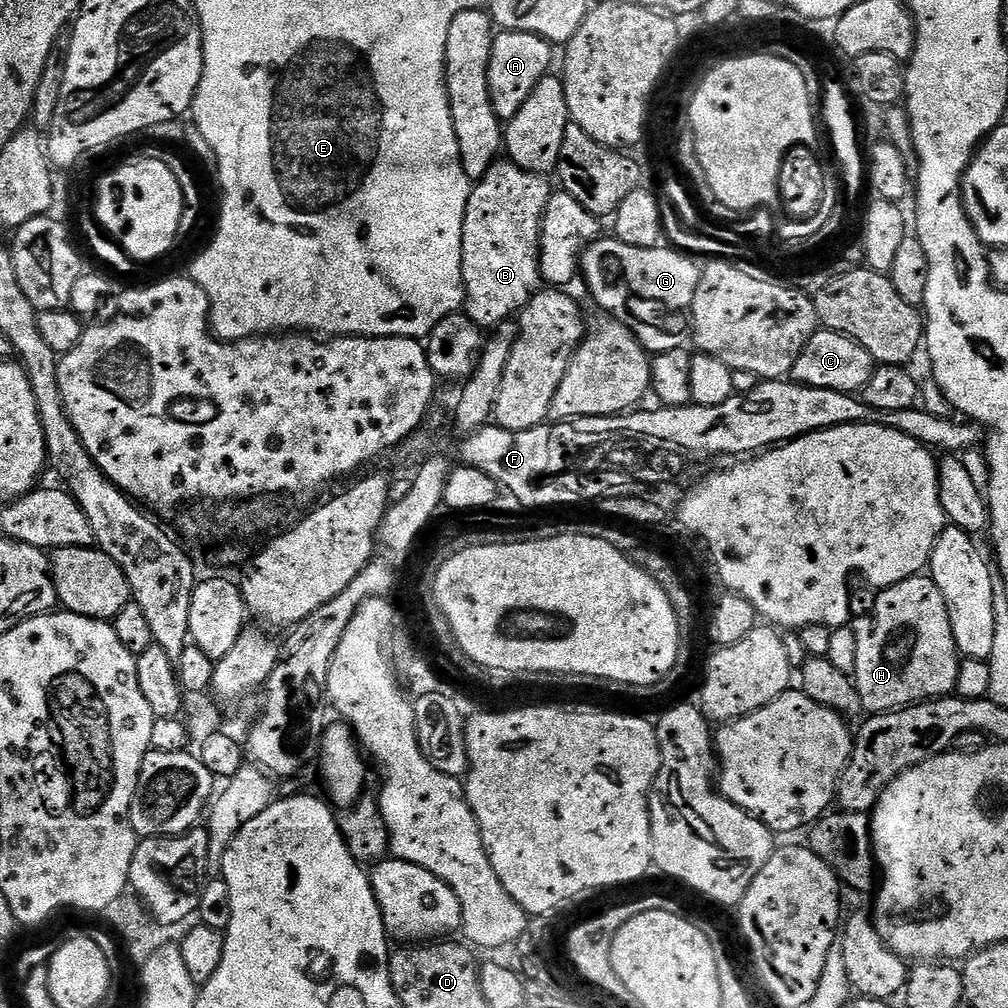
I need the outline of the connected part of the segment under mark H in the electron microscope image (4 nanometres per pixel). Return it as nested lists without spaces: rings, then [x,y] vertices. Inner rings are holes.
[[[931,575],[911,576],[894,586],[877,591],[875,595],[872,613],[869,616],[857,615],[857,620],[854,620],[858,638],[858,666],[854,679],[863,711],[868,714],[894,712],[910,704],[953,695],[962,657],[956,650],[954,630],[950,630],[950,614],[946,610],[942,590],[938,590]]]

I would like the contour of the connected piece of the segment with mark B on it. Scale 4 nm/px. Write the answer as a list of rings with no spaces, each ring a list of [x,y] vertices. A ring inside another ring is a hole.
[[[507,158],[497,159],[496,163],[486,170],[484,177],[472,185],[472,193],[466,202],[466,218],[462,222],[462,282],[464,283],[463,315],[474,321],[482,330],[495,330],[501,324],[509,323],[513,318],[519,317],[520,312],[530,302],[530,298],[541,287],[540,279],[540,231],[542,218],[546,214],[546,206],[550,202],[554,191],[553,185],[547,184],[545,177],[539,172],[527,172],[512,163]]]

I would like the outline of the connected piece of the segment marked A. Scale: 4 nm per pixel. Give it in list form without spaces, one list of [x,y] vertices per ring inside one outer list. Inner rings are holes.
[[[500,30],[493,35],[488,81],[490,82],[490,98],[494,106],[494,114],[499,120],[502,122],[512,120],[514,114],[518,114],[518,110],[522,110],[522,102],[526,102],[526,98],[530,98],[530,90],[534,90],[534,86],[538,86],[538,82],[542,82],[542,78],[549,75],[551,68],[548,67],[552,64],[552,52],[554,52],[553,45],[534,34]]]

